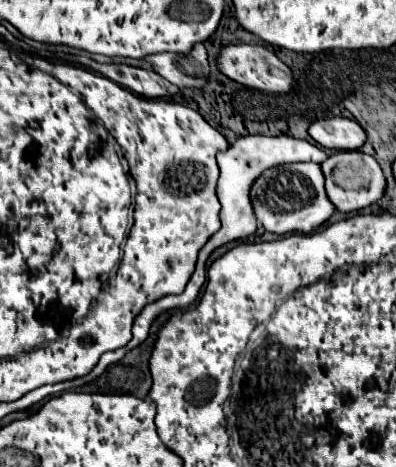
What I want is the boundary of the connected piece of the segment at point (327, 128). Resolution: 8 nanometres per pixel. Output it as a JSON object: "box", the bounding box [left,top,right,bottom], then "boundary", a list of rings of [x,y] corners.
{"box":[308,117,366,149],"boundary":[[[344,117],[320,119],[308,127],[308,135],[324,149],[360,149],[366,141],[366,133],[356,121]]]}

